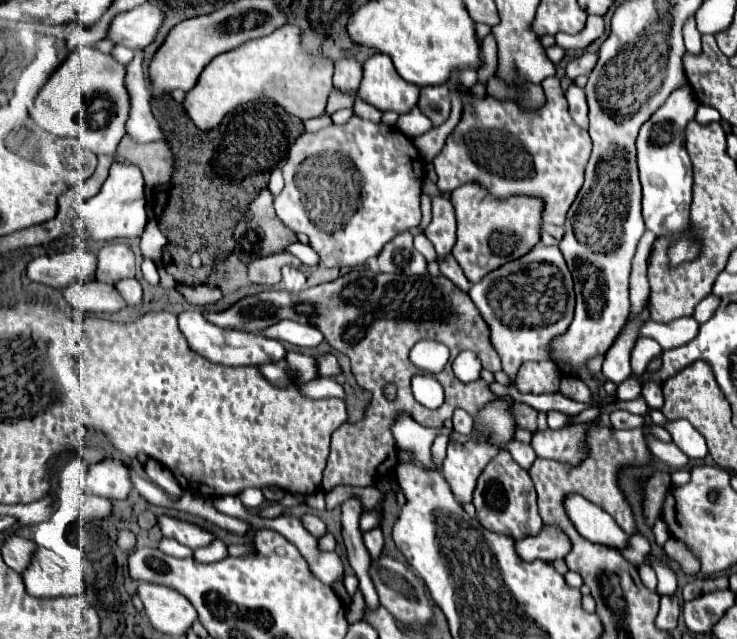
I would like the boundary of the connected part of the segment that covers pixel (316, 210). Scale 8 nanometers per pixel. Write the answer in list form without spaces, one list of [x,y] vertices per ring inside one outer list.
[[[353,116],[347,124],[343,126],[329,126],[323,128],[315,134],[301,134],[295,144],[289,150],[287,162],[283,164],[283,178],[285,178],[285,188],[279,196],[275,196],[275,212],[279,216],[279,220],[293,232],[303,232],[309,236],[309,246],[319,254],[319,264],[323,268],[341,268],[341,266],[361,266],[365,264],[369,258],[379,256],[379,252],[383,250],[383,246],[395,238],[397,234],[419,226],[421,222],[421,182],[423,182],[423,162],[413,146],[413,142],[409,138],[403,138],[403,134],[399,134],[397,128],[393,126],[385,126],[385,124],[375,124],[369,120],[361,120],[357,116]]]

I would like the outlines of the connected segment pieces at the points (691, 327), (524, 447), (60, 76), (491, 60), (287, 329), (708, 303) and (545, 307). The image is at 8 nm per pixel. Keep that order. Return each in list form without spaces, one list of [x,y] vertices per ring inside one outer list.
[[[677,318],[669,323],[643,320],[639,328],[639,338],[643,336],[655,338],[663,350],[669,350],[669,348],[687,344],[691,338],[695,338],[697,330],[699,330],[699,324],[693,318]]]
[[[515,439],[501,446],[501,450],[509,450],[512,458],[525,470],[529,470],[537,458],[530,444],[526,444]]]
[[[79,46],[39,90],[29,118],[35,126],[55,136],[77,138],[83,148],[97,156],[115,156],[117,146],[125,136],[125,122],[129,114],[129,98],[123,86],[123,78],[125,66],[117,64],[109,54]]]
[[[493,32],[485,36],[485,40],[483,40],[483,52],[485,52],[485,68],[481,70],[479,82],[487,82],[489,76],[495,72],[495,66],[497,66],[497,40],[495,40]]]
[[[281,320],[279,324],[269,326],[267,330],[261,330],[259,336],[289,342],[295,346],[319,346],[323,340],[323,334],[319,334],[315,326],[307,326],[307,324],[299,324],[291,320]]]
[[[710,294],[696,306],[693,317],[700,324],[706,322],[707,320],[709,320],[709,318],[711,318],[711,316],[713,316],[713,314],[717,310],[719,302],[720,300],[717,296]]]
[[[537,244],[531,252],[527,252],[519,260],[511,260],[505,266],[489,272],[481,282],[471,284],[469,296],[489,326],[491,344],[501,358],[503,372],[511,378],[511,386],[515,384],[517,372],[523,362],[551,360],[551,342],[553,338],[567,332],[575,310],[573,278],[561,256],[561,250],[557,246],[543,246],[543,244]]]

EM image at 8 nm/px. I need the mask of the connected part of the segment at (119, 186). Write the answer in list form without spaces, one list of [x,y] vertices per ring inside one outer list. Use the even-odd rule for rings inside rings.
[[[113,164],[103,190],[85,202],[72,205],[77,216],[85,222],[85,234],[95,242],[109,242],[115,238],[129,238],[129,234],[141,234],[145,218],[145,194],[143,194],[143,174],[137,166]]]

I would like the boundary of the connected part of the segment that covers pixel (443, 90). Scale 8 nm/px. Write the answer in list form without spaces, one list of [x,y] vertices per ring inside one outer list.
[[[445,84],[423,86],[417,106],[433,122],[433,126],[443,124],[449,118],[449,110],[451,110],[449,88]]]

